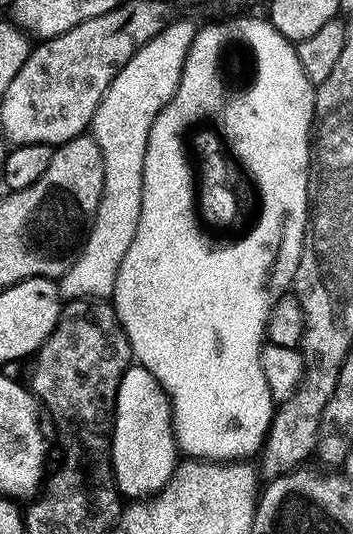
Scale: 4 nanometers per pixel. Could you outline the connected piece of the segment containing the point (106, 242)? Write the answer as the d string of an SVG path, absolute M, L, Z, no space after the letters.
M175 17L148 44L144 44L116 72L108 92L96 108L92 136L100 144L104 156L104 188L96 216L89 223L80 253L72 268L57 279L58 292L63 299L97 298L106 300L114 293L120 264L132 248L136 228L142 215L144 196L144 156L156 116L172 100L182 79L184 64L199 27L186 18Z

